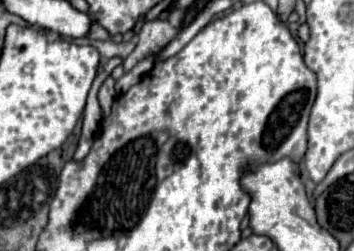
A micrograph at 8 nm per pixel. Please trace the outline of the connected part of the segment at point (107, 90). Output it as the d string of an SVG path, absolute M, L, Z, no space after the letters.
M108 76L98 92L98 100L100 100L100 108L102 108L102 118L106 118L112 110L112 102L116 98L116 92L114 92L114 78Z

